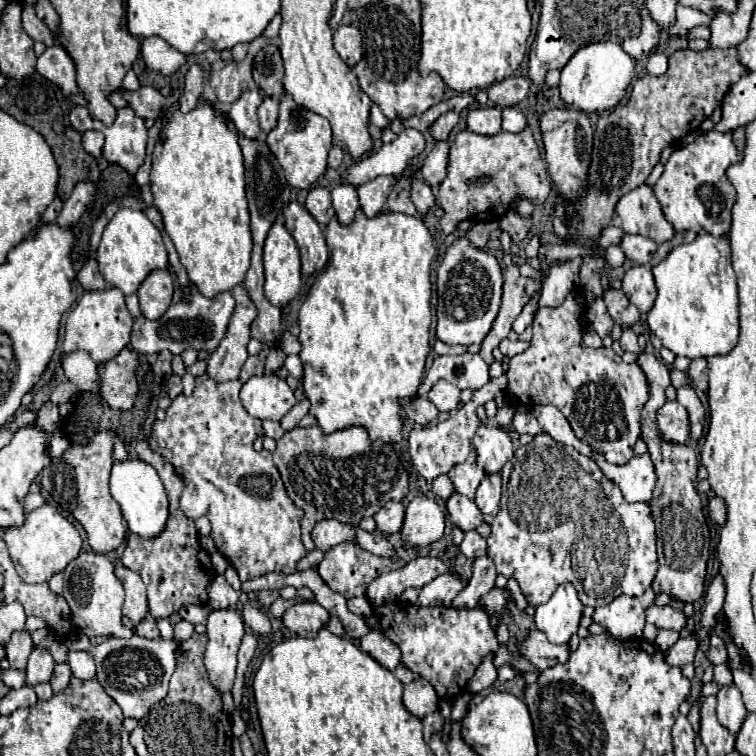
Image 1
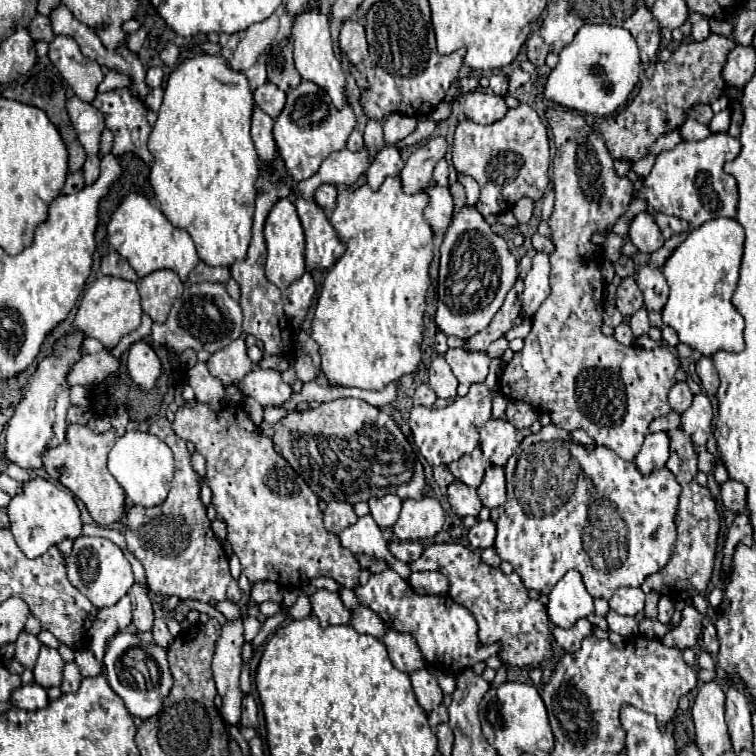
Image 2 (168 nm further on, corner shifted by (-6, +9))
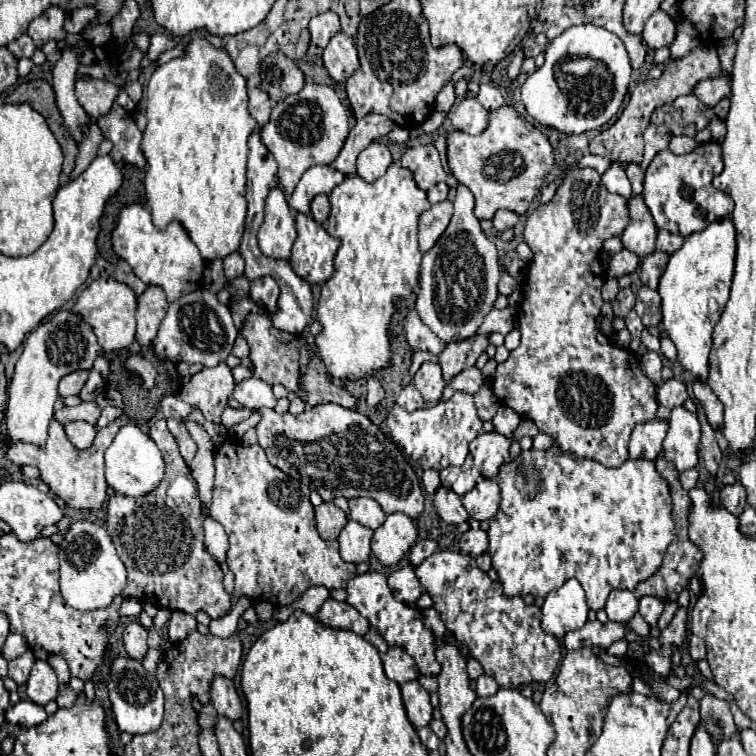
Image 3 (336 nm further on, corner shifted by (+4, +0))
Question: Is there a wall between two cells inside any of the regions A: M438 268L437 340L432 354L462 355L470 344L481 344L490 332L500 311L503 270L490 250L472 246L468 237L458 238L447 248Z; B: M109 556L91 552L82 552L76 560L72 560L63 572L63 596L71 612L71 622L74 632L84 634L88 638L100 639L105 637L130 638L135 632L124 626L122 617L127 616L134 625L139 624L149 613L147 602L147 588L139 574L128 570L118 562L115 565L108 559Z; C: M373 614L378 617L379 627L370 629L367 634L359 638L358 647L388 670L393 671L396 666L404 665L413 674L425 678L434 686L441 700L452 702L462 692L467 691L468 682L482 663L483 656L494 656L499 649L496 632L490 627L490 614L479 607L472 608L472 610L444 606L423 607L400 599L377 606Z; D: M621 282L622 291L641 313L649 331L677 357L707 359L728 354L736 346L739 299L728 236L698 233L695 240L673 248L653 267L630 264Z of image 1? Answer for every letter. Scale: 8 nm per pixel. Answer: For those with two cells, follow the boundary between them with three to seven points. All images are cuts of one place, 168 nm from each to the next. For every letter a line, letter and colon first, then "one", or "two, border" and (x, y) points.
A: two, border (438, 339), (446, 343), (463, 344), (466, 347)
B: two, border (114, 565), (113, 573), (124, 591), (121, 607), (123, 615)
C: two, border (379, 626), (381, 631), (400, 650), (401, 664)
D: two, border (652, 267), (651, 274), (656, 288), (656, 296), (643, 317)

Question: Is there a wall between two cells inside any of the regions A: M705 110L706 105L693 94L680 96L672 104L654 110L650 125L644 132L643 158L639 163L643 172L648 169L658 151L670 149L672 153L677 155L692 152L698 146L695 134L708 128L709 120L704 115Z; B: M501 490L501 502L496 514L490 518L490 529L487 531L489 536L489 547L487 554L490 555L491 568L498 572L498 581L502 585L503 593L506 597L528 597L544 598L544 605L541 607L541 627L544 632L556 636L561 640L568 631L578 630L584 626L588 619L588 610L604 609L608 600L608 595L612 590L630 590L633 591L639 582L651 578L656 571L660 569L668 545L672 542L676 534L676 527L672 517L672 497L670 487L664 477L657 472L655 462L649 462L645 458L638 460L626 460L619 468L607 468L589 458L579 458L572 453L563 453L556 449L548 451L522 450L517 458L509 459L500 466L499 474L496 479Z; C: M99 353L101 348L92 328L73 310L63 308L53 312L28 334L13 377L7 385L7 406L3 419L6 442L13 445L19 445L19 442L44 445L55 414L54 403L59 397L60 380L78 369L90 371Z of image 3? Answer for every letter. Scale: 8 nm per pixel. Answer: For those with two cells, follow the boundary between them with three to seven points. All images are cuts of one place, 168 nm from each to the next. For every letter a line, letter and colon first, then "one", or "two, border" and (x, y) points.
A: two, border (694, 137), (685, 133), (675, 135), (668, 142), (667, 148)
B: two, border (545, 599), (552, 589), (574, 577), (583, 589), (588, 609)
C: one

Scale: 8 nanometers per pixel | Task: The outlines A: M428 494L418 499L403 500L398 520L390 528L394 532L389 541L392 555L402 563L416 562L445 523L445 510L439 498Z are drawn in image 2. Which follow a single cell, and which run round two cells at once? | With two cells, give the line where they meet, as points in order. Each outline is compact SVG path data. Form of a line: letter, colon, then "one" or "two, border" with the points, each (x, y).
A: two, border (393, 538), (404, 541), (422, 540), (425, 542)

